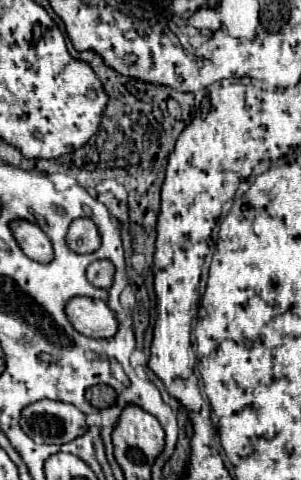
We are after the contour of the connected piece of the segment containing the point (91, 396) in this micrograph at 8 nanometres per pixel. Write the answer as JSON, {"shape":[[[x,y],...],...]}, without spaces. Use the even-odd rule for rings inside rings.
{"shape":[[[93,385],[87,391],[87,399],[95,409],[105,409],[117,403],[117,391],[107,385]]]}

